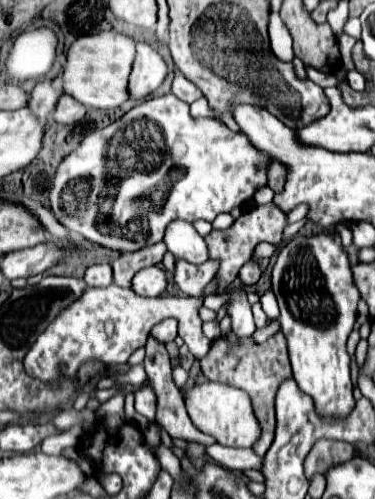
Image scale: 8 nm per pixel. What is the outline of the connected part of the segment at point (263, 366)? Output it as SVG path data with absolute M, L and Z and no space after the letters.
M278 331L274 337L270 337L262 345L256 345L250 339L242 339L242 343L238 347L234 347L234 349L226 343L226 339L216 339L212 343L210 353L204 359L200 359L200 363L202 363L202 373L206 375L206 379L244 389L250 395L254 411L256 411L256 417L262 423L260 441L252 449L260 457L264 457L273 442L276 429L276 415L274 415L276 389L280 387L282 381L292 379L292 369L290 369L290 361L288 361L284 335Z

